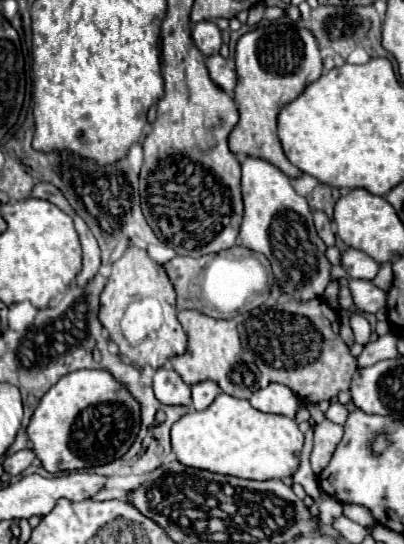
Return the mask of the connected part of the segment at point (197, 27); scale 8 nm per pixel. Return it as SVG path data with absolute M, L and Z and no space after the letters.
M212 20L196 22L192 26L192 38L194 38L194 44L198 46L198 50L204 56L210 56L210 54L218 54L220 52L222 38L220 38L218 26Z

